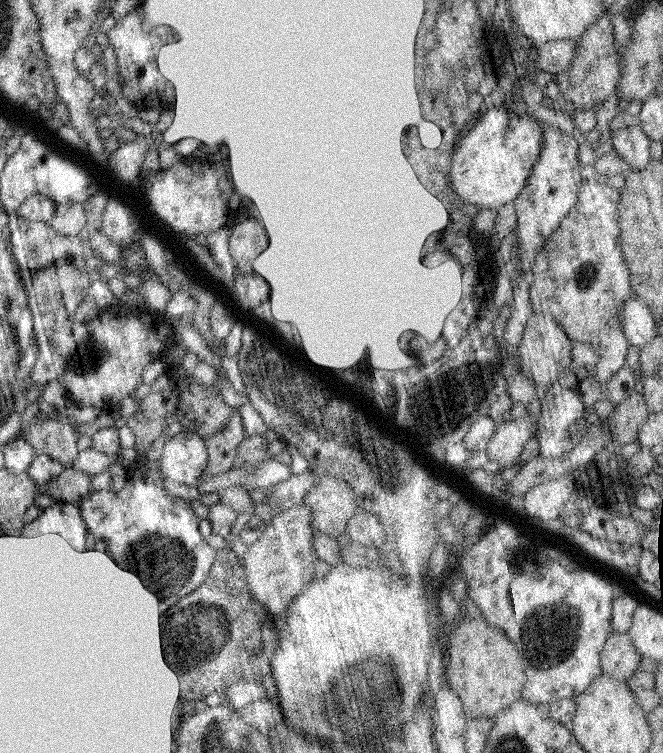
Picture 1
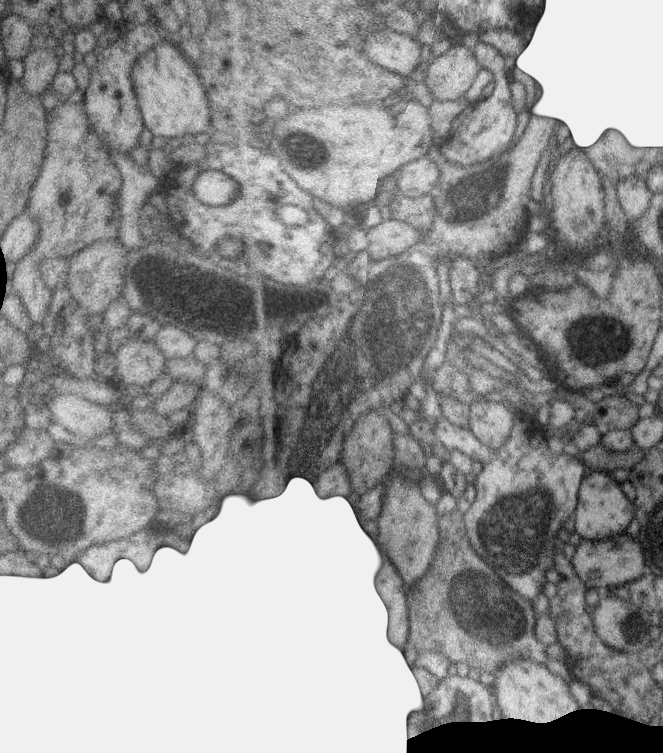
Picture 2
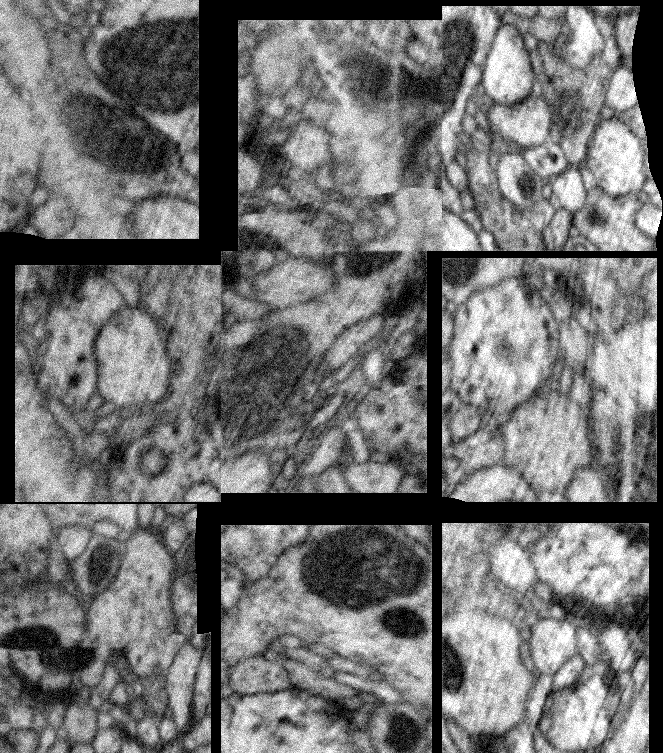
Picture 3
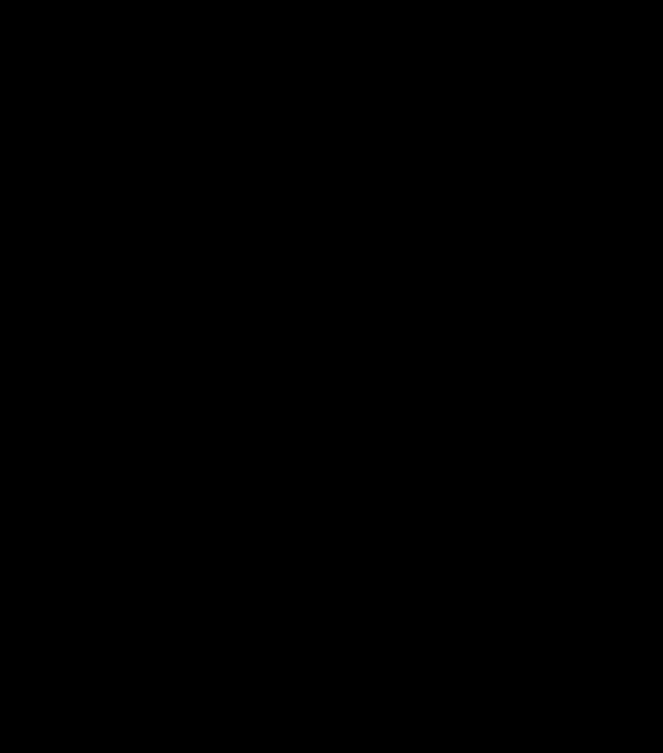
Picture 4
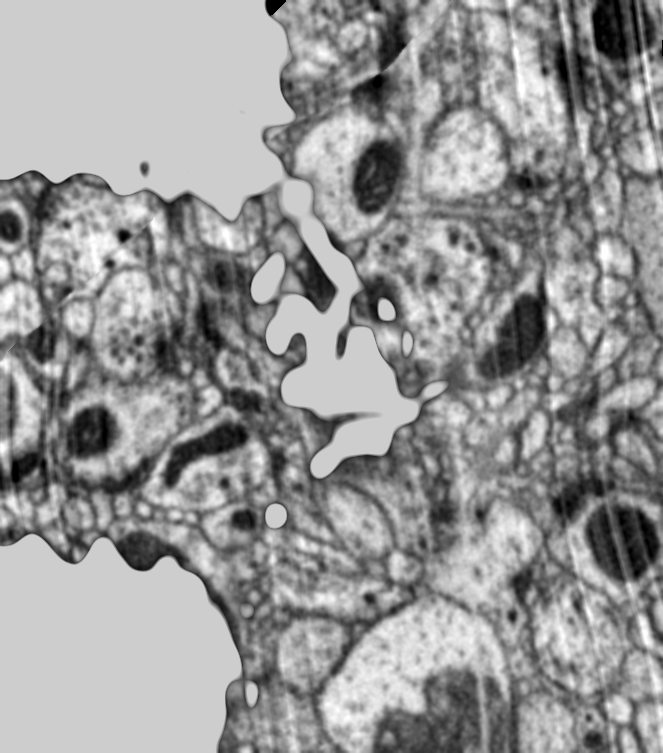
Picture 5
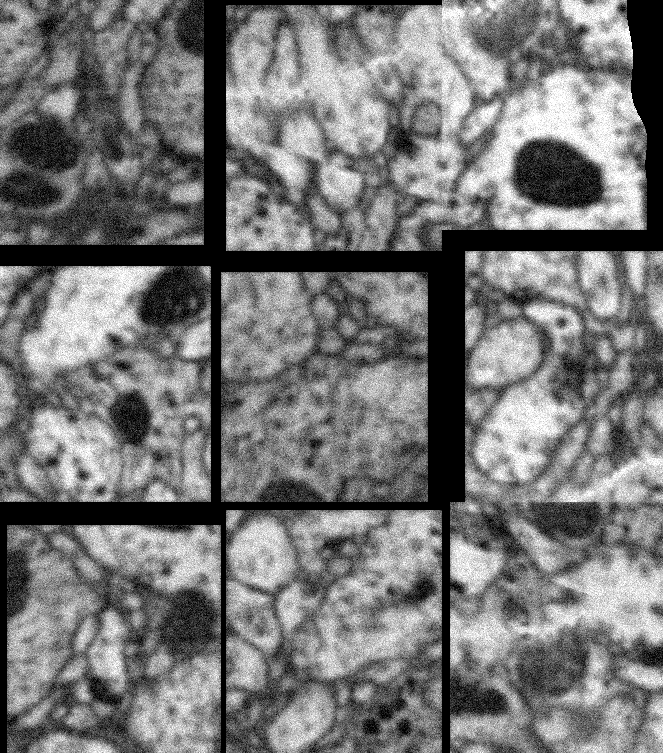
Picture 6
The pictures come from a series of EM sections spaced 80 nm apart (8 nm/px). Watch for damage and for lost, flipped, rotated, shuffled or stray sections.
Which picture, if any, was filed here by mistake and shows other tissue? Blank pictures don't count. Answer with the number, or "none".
6

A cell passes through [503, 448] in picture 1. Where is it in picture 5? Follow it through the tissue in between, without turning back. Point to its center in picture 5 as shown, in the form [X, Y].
[533, 436]

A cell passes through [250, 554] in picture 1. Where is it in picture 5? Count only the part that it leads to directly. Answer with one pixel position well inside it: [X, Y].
[307, 646]

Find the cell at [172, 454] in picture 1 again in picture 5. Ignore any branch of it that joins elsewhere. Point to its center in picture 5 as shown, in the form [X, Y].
[233, 526]

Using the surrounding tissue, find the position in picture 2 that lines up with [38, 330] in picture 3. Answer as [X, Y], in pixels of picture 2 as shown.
[92, 63]

